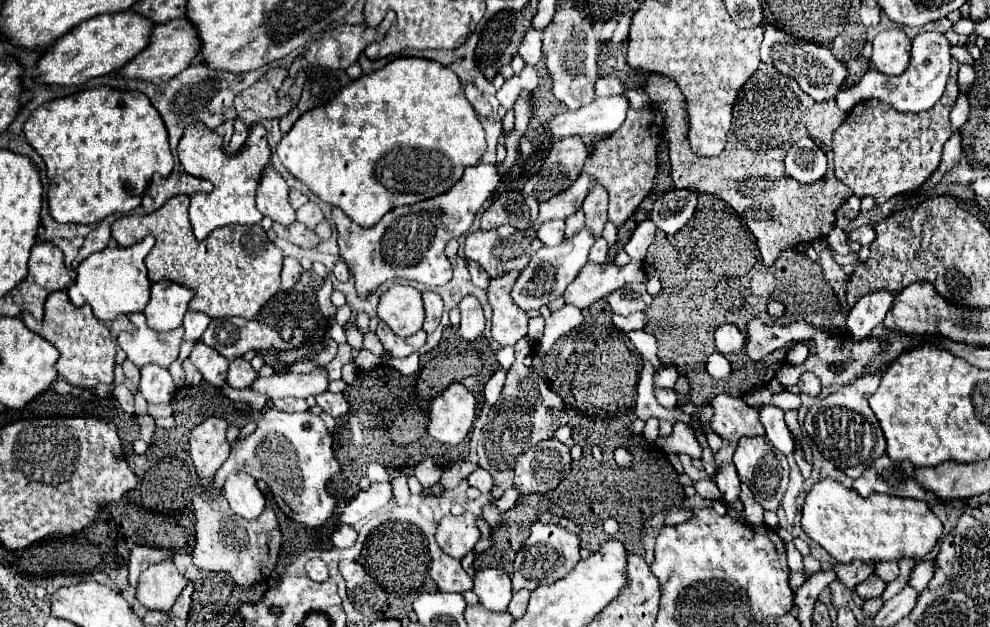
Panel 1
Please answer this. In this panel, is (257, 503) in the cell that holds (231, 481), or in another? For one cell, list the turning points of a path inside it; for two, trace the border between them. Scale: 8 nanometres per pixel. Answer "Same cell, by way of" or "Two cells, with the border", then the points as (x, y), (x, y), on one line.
Same cell, by way of (244, 489)

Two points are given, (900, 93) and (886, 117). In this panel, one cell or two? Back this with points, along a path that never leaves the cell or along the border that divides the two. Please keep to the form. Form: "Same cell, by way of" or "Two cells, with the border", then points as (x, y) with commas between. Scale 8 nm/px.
Two cells, with the border (847, 113), (861, 101), (871, 99), (887, 102), (893, 109), (905, 113), (922, 113), (931, 110), (944, 95), (951, 72), (951, 59), (953, 57)

